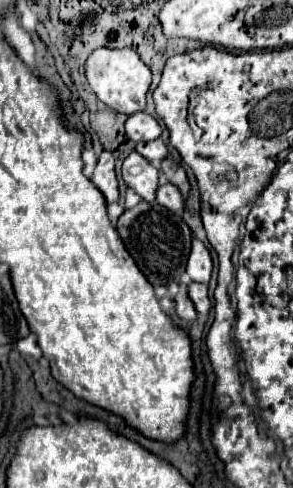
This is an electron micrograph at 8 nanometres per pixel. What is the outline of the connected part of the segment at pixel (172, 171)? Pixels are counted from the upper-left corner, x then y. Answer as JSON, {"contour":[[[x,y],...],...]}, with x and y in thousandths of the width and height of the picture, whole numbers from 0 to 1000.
{"contour":[[[587,322],[560,326],[560,330],[553,330],[553,355],[560,355],[560,363],[567,363],[580,375],[594,375],[594,379],[621,391],[628,404],[642,404],[642,395],[648,395],[648,375],[642,375],[635,350],[628,350],[628,342],[621,342],[614,334],[601,334]]]}

